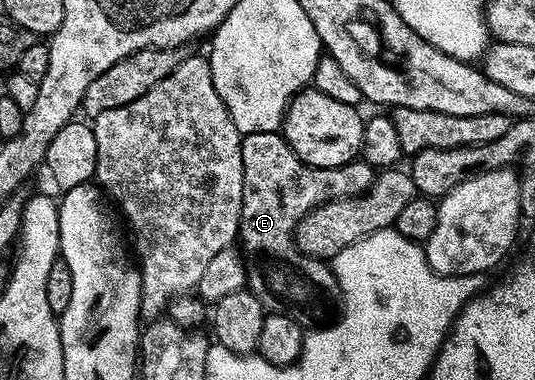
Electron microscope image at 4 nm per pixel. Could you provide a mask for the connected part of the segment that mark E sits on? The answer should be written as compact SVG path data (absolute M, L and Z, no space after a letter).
M259 131L243 136L240 141L244 184L238 239L241 244L244 242L245 256L265 255L280 262L277 271L268 271L268 263L264 259L249 262L246 287L260 298L260 303L271 314L289 315L301 325L325 326L333 320L341 306L340 286L325 260L313 259L297 249L294 232L296 226L323 203L364 194L372 185L374 171L363 161L353 161L341 167L308 167L308 175L300 175L302 164L299 157L287 143L272 143L272 139L273 132Z

